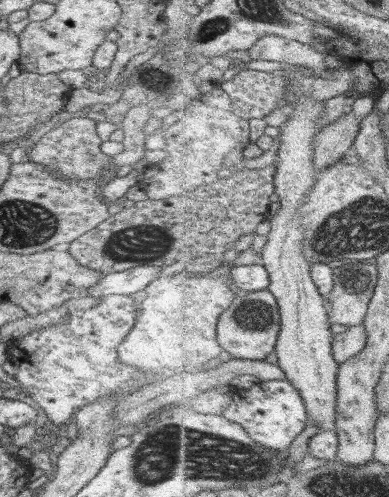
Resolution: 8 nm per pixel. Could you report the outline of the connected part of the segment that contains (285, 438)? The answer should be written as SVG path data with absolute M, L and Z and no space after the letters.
M286 377L280 380L259 382L245 390L235 390L233 402L228 406L226 417L241 423L248 435L260 445L274 452L286 453L310 421L304 398L298 388Z

